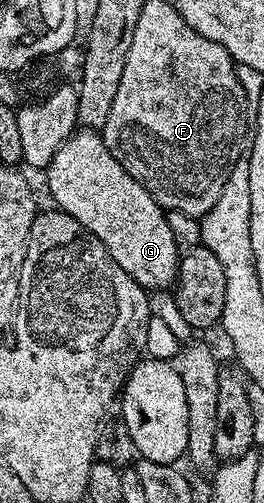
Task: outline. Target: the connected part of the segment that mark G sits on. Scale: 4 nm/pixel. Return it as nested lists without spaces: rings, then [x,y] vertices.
[[[77,129],[71,136],[58,148],[54,153],[53,159],[47,165],[46,174],[48,174],[48,191],[52,194],[52,199],[57,208],[65,211],[70,217],[74,217],[74,221],[78,221],[90,234],[96,235],[98,241],[104,243],[104,247],[110,253],[110,257],[114,257],[114,261],[118,261],[118,265],[122,265],[122,269],[126,269],[126,273],[130,273],[133,281],[140,284],[141,287],[149,292],[155,293],[159,287],[171,288],[178,278],[180,269],[180,257],[182,254],[181,244],[177,243],[174,233],[170,229],[170,221],[168,220],[165,208],[160,206],[160,203],[148,192],[140,182],[126,171],[124,166],[117,161],[114,156],[108,152],[107,146],[104,143],[103,134],[96,129]]]

